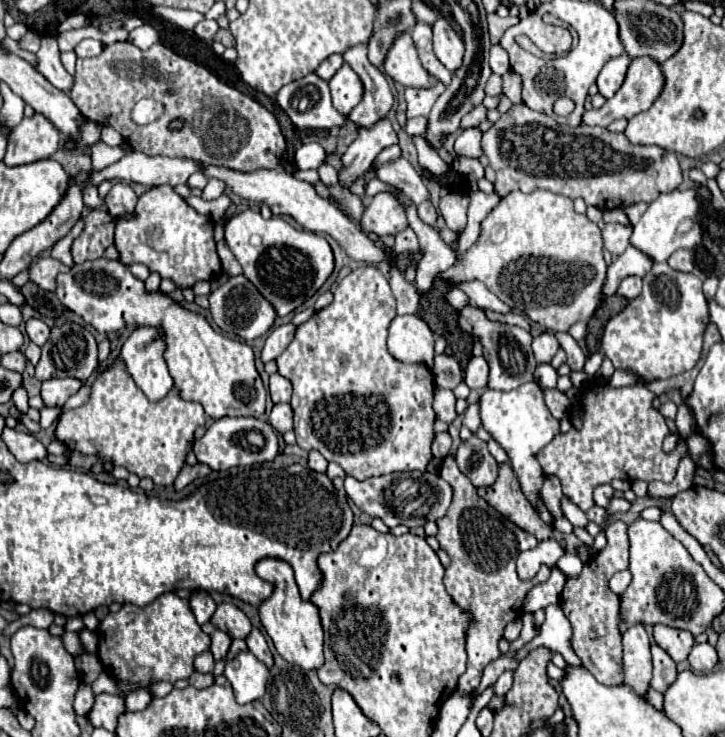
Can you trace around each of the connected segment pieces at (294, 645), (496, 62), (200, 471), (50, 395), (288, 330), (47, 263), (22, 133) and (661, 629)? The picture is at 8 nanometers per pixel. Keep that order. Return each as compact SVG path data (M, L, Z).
M263 558L255 564L255 574L263 578L265 582L273 584L273 594L261 602L259 606L259 618L269 634L269 638L275 644L275 650L287 660L293 662L305 670L317 668L323 662L323 630L319 622L319 610L311 600L303 600L299 594L299 588L295 584L293 568L289 562L281 558Z
M493 46L491 50L491 68L499 76L503 76L509 70L509 60L505 58L505 52L499 46Z
M195 464L195 466L183 466L183 470L181 470L181 474L177 476L177 480L175 480L175 490L177 492L181 492L185 486L189 486L193 480L197 480L197 478L203 478L203 476L207 476L211 472L211 468L209 466L205 466L205 464Z
M51 378L45 380L41 386L41 396L45 406L63 406L69 396L73 396L81 388L81 380L77 378Z
M283 324L279 328L273 328L271 334L267 336L263 352L261 352L263 364L275 360L289 346L289 342L293 340L293 334L295 334L295 326L293 324Z
M39 258L39 262L31 268L31 280L39 286L39 288L43 288L43 290L49 290L49 292L55 292L55 288L57 288L57 282L55 282L55 278L57 278L57 274L61 274L61 272L69 272L71 268L69 266L65 266L65 264L61 264L59 260L55 260L55 258Z
M35 112L11 130L3 162L7 166L19 166L49 158L59 148L59 138L59 130L41 112Z
M657 624L653 628L653 636L655 636L655 642L671 656L673 662L687 660L693 646L693 636L687 630L677 630L665 624Z

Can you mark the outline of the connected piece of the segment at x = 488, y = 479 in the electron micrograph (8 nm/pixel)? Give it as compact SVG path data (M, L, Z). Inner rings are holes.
M475 434L461 442L455 454L459 470L475 484L475 488L491 486L497 480L497 462L487 450L487 442L479 440Z

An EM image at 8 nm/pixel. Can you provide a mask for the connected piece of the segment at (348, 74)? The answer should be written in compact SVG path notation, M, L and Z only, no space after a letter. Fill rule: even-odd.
M343 64L335 72L335 76L329 80L329 88L331 88L333 106L345 116L353 110L353 106L359 104L363 94L361 80L357 78L357 74L351 70L349 64Z

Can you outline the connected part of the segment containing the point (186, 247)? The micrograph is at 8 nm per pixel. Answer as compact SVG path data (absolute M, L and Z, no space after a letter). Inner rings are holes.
M173 186L147 190L135 206L135 216L117 220L115 248L121 264L141 262L151 272L159 272L161 278L171 278L177 288L191 288L197 280L213 280L221 272L221 260L213 242L213 222L195 212Z

